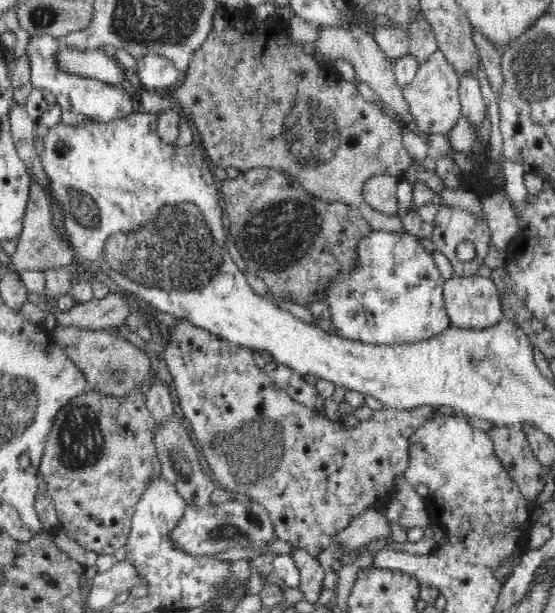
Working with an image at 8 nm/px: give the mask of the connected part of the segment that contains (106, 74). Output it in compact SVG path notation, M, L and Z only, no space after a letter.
M61 43L56 54L56 65L62 71L76 73L82 77L92 77L120 89L123 89L120 84L123 78L132 79L130 72L120 69L115 60L110 59L102 48L78 50L68 48Z

